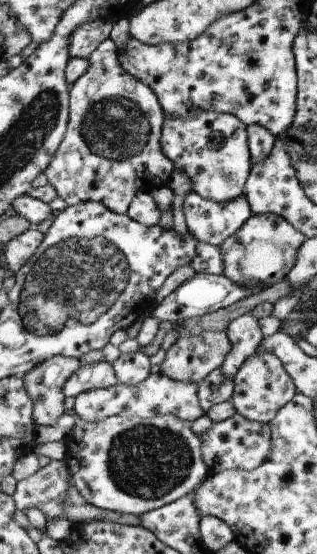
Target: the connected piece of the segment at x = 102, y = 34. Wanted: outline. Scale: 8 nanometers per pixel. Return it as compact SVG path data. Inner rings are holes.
M103 18L80 25L70 37L71 59L88 59L99 45L111 38L113 26L112 22Z

